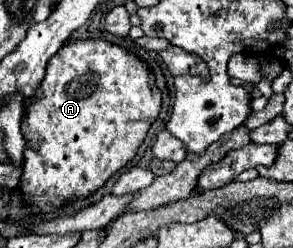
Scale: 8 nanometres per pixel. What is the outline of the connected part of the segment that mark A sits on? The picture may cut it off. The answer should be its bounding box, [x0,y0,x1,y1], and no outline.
[20,39,162,213]

